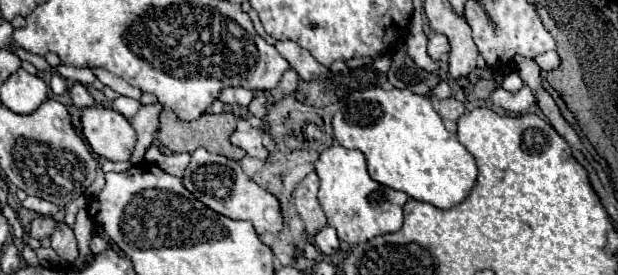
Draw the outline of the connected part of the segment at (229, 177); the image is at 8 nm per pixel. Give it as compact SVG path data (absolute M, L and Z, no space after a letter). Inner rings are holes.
M198 147L192 153L190 165L184 171L182 177L184 187L206 207L212 211L226 215L230 219L242 219L242 221L252 221L256 233L278 233L282 229L282 215L280 215L280 205L272 193L256 185L238 165L238 161L232 161L222 155L208 153L206 149Z

